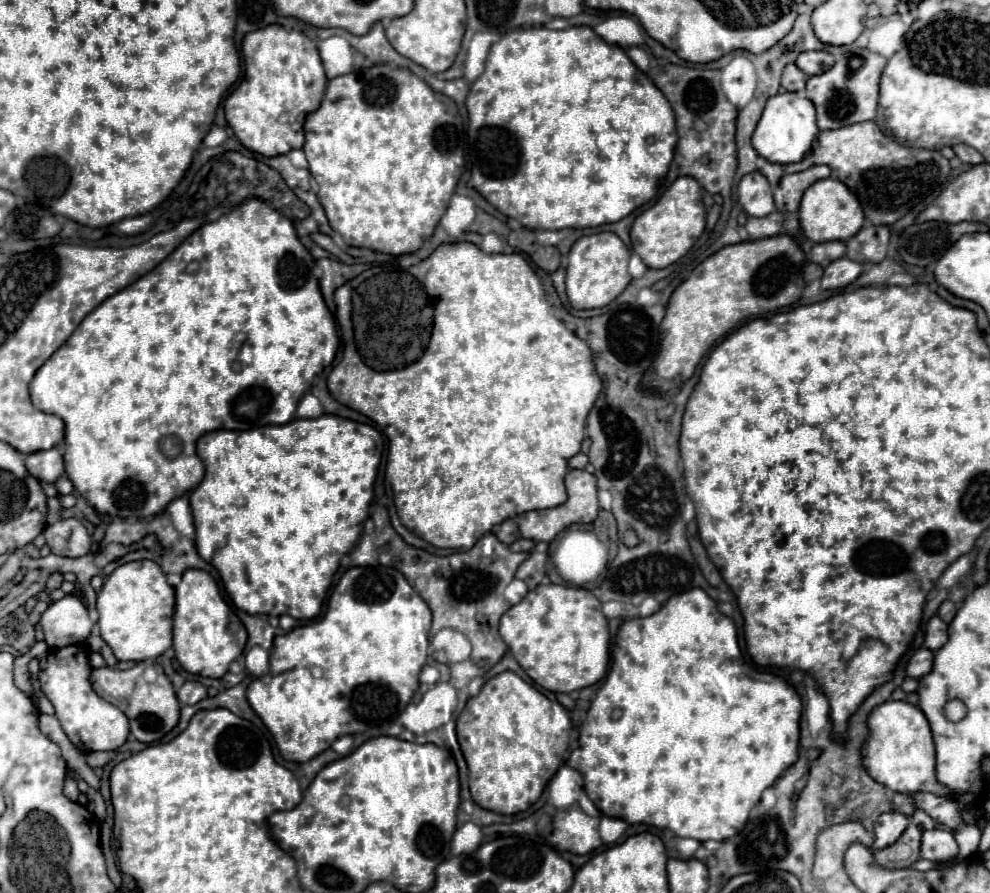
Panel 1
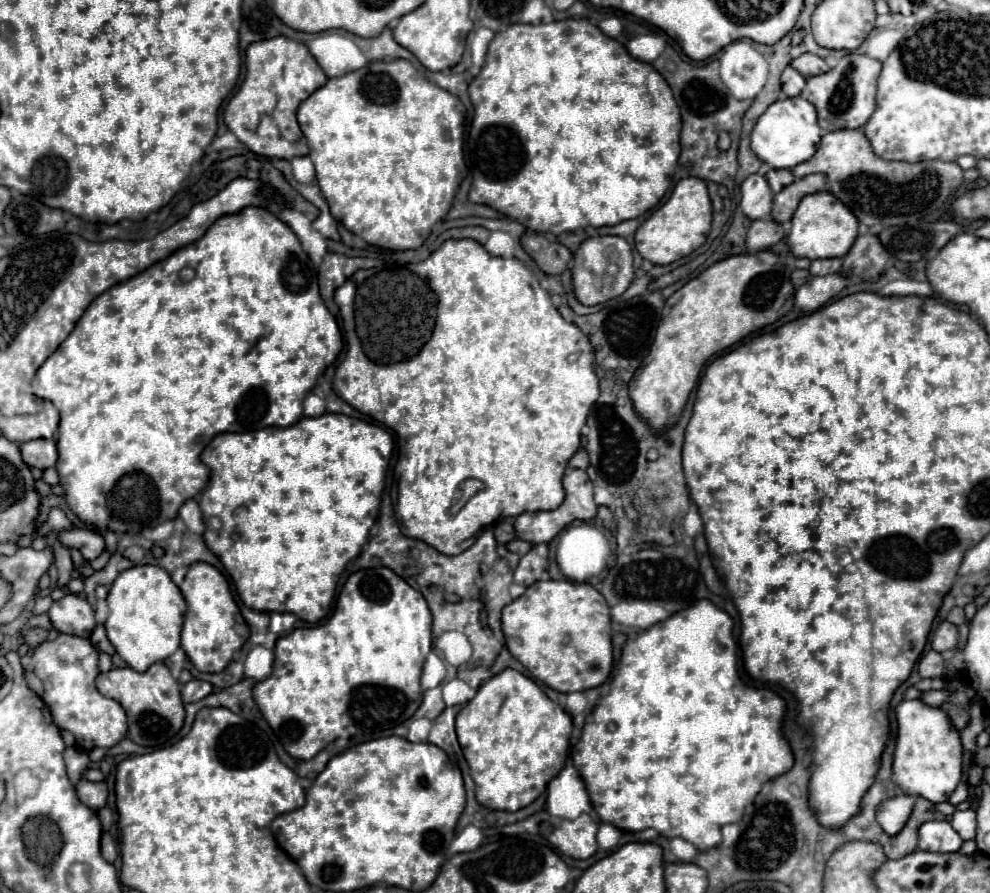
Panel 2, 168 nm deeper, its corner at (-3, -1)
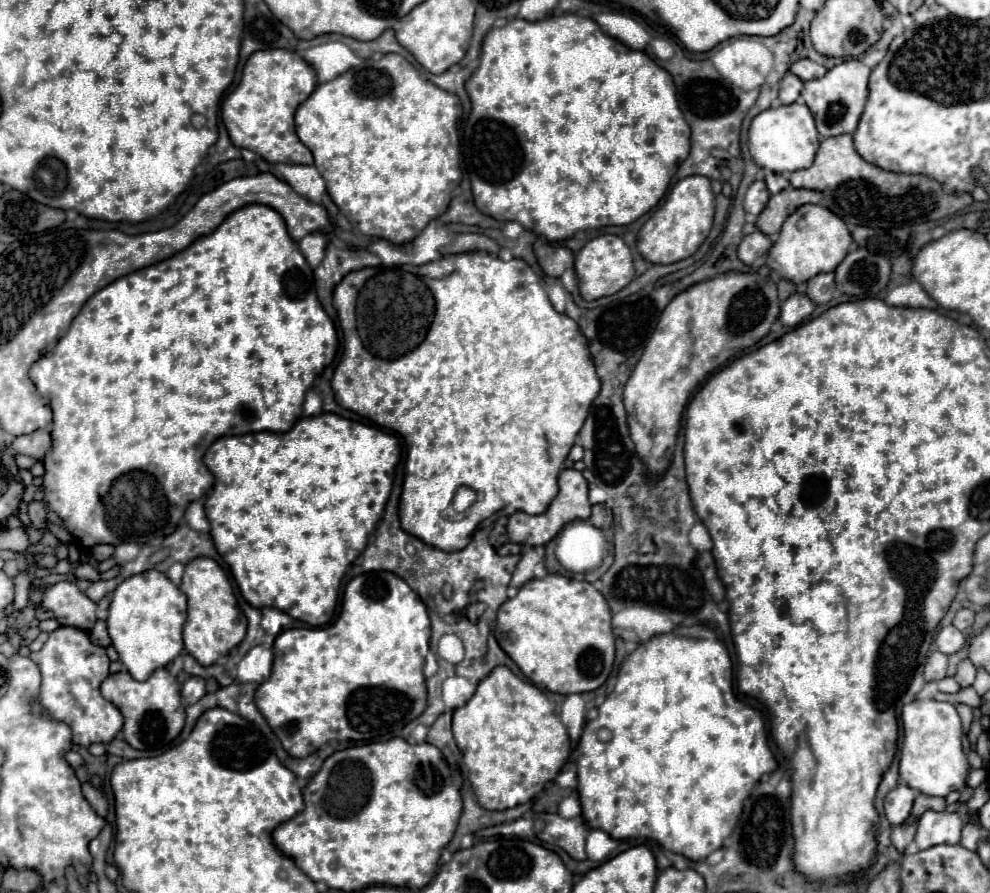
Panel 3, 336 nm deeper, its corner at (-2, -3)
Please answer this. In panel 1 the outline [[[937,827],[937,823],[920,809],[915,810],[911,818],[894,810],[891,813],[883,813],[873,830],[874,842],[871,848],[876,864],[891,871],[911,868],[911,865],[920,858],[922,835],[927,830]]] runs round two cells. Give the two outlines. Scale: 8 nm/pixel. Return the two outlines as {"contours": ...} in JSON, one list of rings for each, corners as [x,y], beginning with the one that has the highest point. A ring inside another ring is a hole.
{"contours":[[[[915,810],[898,841],[886,846],[886,849],[873,850],[876,864],[891,871],[911,868],[920,858],[922,835],[937,827],[937,823],[925,811]]],[[[898,811],[883,813],[874,826],[872,850],[886,849],[886,846],[898,841],[908,824],[909,818]]]]}

